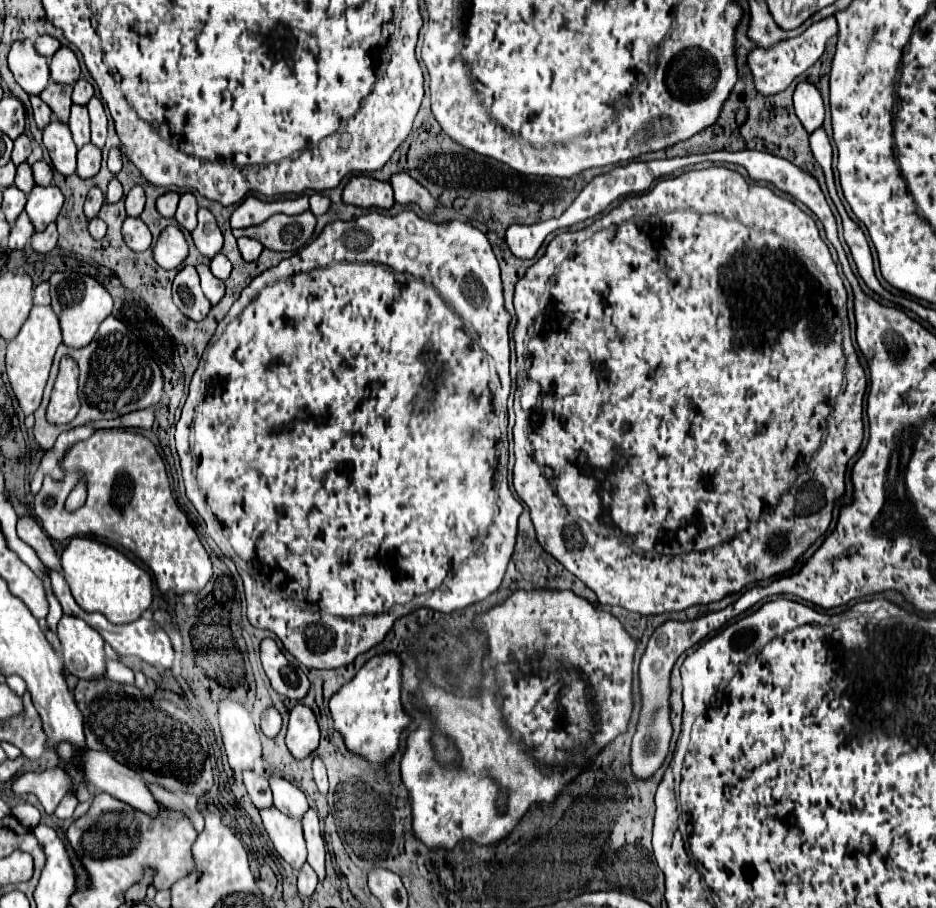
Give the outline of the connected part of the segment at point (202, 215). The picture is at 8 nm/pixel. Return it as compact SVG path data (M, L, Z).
M206 208L198 210L198 226L192 232L192 238L194 238L194 244L200 250L200 254L206 258L214 258L222 250L224 238L216 224L216 218L212 216L210 210L206 210Z

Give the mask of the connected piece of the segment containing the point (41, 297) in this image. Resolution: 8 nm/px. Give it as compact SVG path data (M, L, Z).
M42 282L40 286L36 286L34 290L34 304L50 304L50 294L48 294L48 282Z

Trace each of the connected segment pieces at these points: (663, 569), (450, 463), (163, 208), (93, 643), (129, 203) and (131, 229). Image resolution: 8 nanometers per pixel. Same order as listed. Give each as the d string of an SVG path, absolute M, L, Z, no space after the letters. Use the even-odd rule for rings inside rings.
M718 166L704 168L704 170L690 170L678 178L660 180L652 190L624 198L616 208L612 208L604 218L596 220L592 226L588 226L584 230L558 234L548 244L546 254L534 266L530 266L526 270L526 274L518 280L516 294L514 294L514 308L516 308L516 316L518 316L518 324L514 330L514 346L516 346L516 358L518 358L518 362L516 362L518 390L515 392L513 405L516 416L513 428L515 454L515 464L512 470L513 486L516 494L530 508L530 516L536 526L540 546L546 552L550 552L568 572L572 572L576 578L580 578L590 590L594 590L600 604L622 606L630 612L638 612L638 614L664 614L664 612L680 612L680 610L686 610L696 604L718 602L728 594L740 592L746 584L788 572L794 566L794 562L800 558L800 554L804 554L828 530L830 520L832 520L834 500L844 494L846 464L858 452L858 448L862 444L862 428L864 428L862 426L862 398L866 392L866 376L864 376L862 366L858 364L858 356L851 341L846 288L844 288L843 280L838 276L838 270L830 256L828 246L820 238L816 222L812 220L812 216L802 212L792 200L776 195L766 186L762 186L762 190L759 190L757 185L748 184L738 172L732 172L728 168L718 168ZM822 320L826 322L826 334L828 334L828 326L832 328L830 340L826 338L826 342L824 342L822 338L818 338L816 342L812 342L810 340L812 332L816 326L822 324ZM822 438L824 438L824 450L822 450L822 454L818 454L818 448L822 446Z
M404 210L398 216L384 216L384 214L378 214L378 212L370 212L370 214L360 216L356 220L350 220L350 222L336 220L332 224L324 226L320 236L314 238L306 248L298 250L294 256L282 260L278 266L268 268L266 272L256 276L242 290L242 300L246 300L246 304L236 308L240 312L226 324L220 338L206 350L204 360L200 362L198 370L192 376L190 394L186 398L180 420L176 424L176 450L178 450L178 456L180 456L182 478L184 478L188 500L194 504L194 508L198 510L202 520L206 522L206 534L212 536L214 542L218 544L218 548L236 564L238 574L244 580L244 592L246 592L246 604L248 604L246 616L248 616L250 624L254 628L274 632L282 640L284 648L298 662L302 662L306 668L340 668L340 666L348 666L358 654L362 654L362 652L374 648L376 644L380 644L384 640L386 632L396 622L396 618L400 618L400 616L404 616L404 614L408 614L408 612L412 612L416 608L432 608L432 610L438 610L438 612L454 612L454 610L466 608L466 606L470 606L474 602L480 602L480 600L488 598L500 586L500 582L504 578L506 566L508 566L508 562L512 558L514 544L516 544L518 518L522 514L522 504L514 498L508 485L508 470L504 468L504 464L500 464L500 454L509 454L507 400L510 395L510 372L508 372L508 364L510 364L510 336L508 336L510 314L508 314L508 310L504 306L500 268L498 268L498 260L496 260L496 256L492 252L492 246L490 246L488 238L478 228L474 228L470 224L464 224L464 222L458 222L458 220L446 222L446 224L434 224L430 220L418 218L412 210Z
M166 192L164 196L160 196L160 198L158 198L156 208L158 208L158 212L160 212L162 216L172 218L172 216L174 216L174 212L176 212L178 200L180 200L180 194L176 194L176 192Z
M62 618L58 638L64 646L62 662L70 674L82 680L106 678L104 638L80 618Z
M134 186L126 196L126 212L128 212L128 216L140 216L142 210L144 210L144 200L146 200L146 196L144 196L142 186Z
M126 218L122 226L122 234L124 234L126 246L134 252L144 252L152 244L152 234L140 218Z

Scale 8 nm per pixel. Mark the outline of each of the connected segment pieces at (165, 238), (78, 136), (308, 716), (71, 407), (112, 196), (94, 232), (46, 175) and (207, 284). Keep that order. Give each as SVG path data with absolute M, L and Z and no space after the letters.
M168 226L166 230L162 230L154 246L156 262L166 270L174 270L184 262L186 256L188 256L188 244L182 230L178 226Z
M72 106L72 114L70 114L70 132L74 138L74 144L78 148L82 148L84 144L90 142L90 120L88 120L88 110L86 106Z
M296 704L290 712L288 734L286 734L286 746L290 754L296 760L306 760L316 752L318 742L320 742L320 730L314 712L304 704Z
M66 356L60 362L60 372L48 404L48 420L52 424L66 424L78 414L78 366Z
M116 178L110 180L104 198L106 198L106 204L114 204L114 202L118 202L122 198L122 184Z
M94 218L94 220L90 220L88 230L90 230L90 236L92 236L94 240L102 240L104 234L106 234L106 224L104 224L100 218Z
M44 160L36 162L32 166L32 172L34 172L34 182L38 186L50 186L50 182L52 182L52 168Z
M206 264L196 266L196 270L198 270L198 274L200 274L200 282L202 282L202 290L204 290L206 298L212 302L212 306L216 306L216 304L222 300L222 296L224 296L224 290L226 290L224 282L218 280L218 278L210 272L210 268L208 268Z

